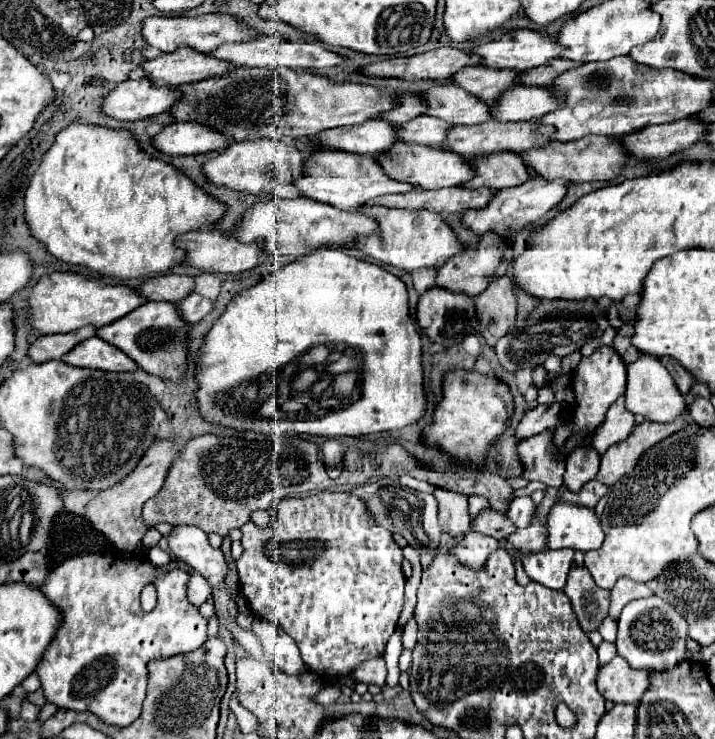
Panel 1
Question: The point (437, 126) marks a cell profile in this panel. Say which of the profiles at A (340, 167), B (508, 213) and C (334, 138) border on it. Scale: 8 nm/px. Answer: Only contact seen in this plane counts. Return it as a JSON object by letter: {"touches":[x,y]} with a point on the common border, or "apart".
{"A":"apart","B":"apart","C":{"touches":[396,132]}}

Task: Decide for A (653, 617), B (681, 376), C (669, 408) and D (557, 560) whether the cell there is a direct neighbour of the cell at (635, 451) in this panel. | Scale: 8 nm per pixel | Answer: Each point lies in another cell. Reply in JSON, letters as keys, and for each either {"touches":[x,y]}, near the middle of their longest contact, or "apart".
{"A":"apart","B":"apart","C":{"touches":[667,422]},"D":"apart"}

